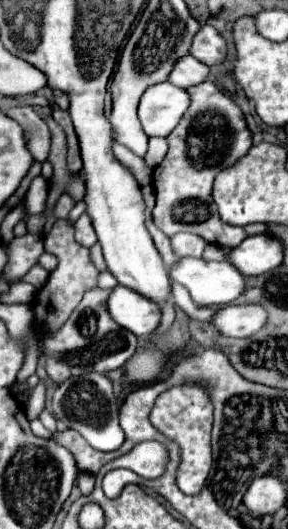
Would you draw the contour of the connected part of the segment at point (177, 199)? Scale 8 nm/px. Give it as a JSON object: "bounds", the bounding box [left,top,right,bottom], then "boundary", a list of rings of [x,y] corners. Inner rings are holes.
{"bounds":[153,81,269,247],"boundary":[[[205,81],[203,85],[187,91],[191,93],[191,109],[187,109],[183,121],[167,137],[169,151],[153,179],[153,189],[157,197],[153,219],[167,237],[187,231],[203,237],[213,245],[237,247],[245,237],[269,231],[269,225],[253,223],[245,227],[233,227],[223,223],[217,213],[217,205],[211,199],[211,185],[219,169],[235,163],[253,145],[251,131],[247,129],[241,109],[211,81]]]}

